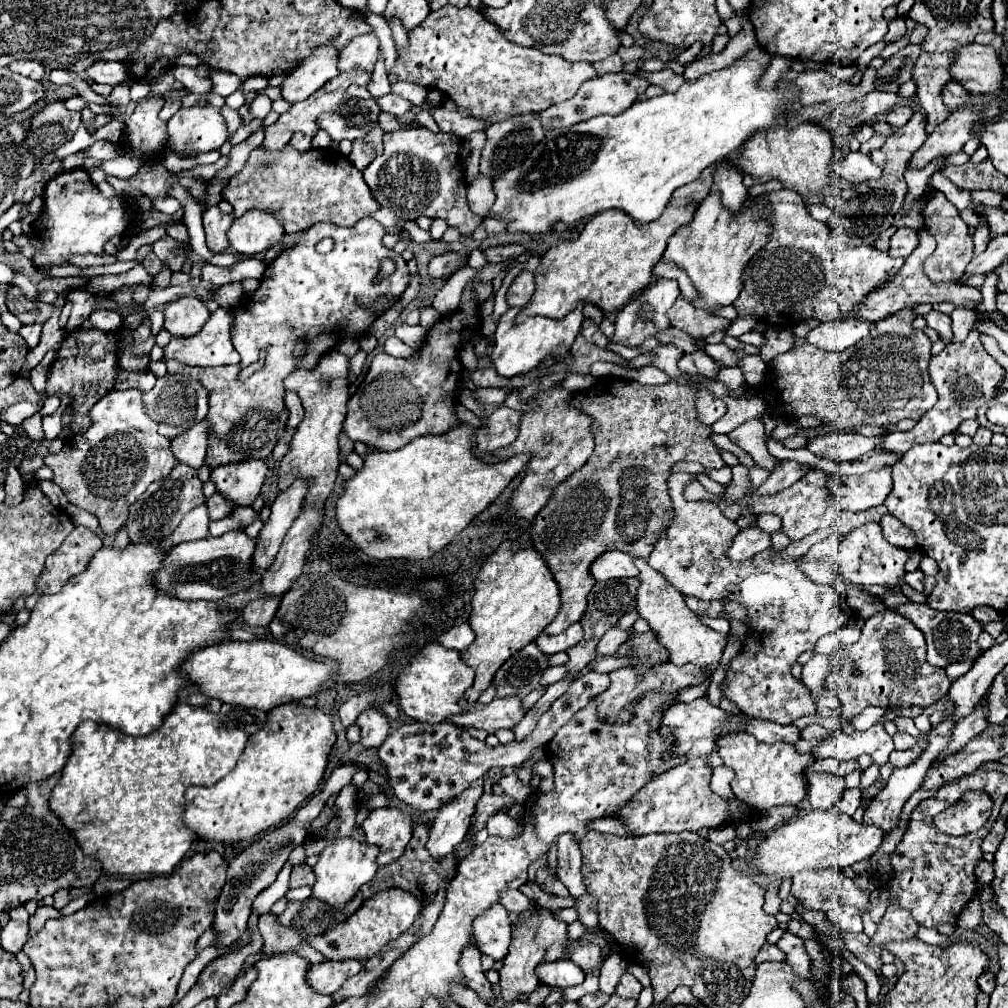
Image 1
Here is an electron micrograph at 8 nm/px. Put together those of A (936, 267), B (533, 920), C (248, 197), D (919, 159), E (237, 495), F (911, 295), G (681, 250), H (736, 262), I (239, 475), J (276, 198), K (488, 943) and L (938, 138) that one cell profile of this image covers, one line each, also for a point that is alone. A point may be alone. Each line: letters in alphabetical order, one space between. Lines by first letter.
A
B
C J
D L
E I
F
G H
K

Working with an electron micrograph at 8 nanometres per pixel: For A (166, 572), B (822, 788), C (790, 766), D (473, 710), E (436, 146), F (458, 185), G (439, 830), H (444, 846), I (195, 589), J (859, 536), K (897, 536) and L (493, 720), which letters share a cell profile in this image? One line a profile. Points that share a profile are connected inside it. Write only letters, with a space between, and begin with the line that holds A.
A I
B
C
D L
E F
G H
J
K

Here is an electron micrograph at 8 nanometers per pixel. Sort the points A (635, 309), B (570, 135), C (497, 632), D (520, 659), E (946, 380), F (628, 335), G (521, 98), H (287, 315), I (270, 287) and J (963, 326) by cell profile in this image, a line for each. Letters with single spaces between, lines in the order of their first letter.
A F
B
C
D
E
G
H I
J

